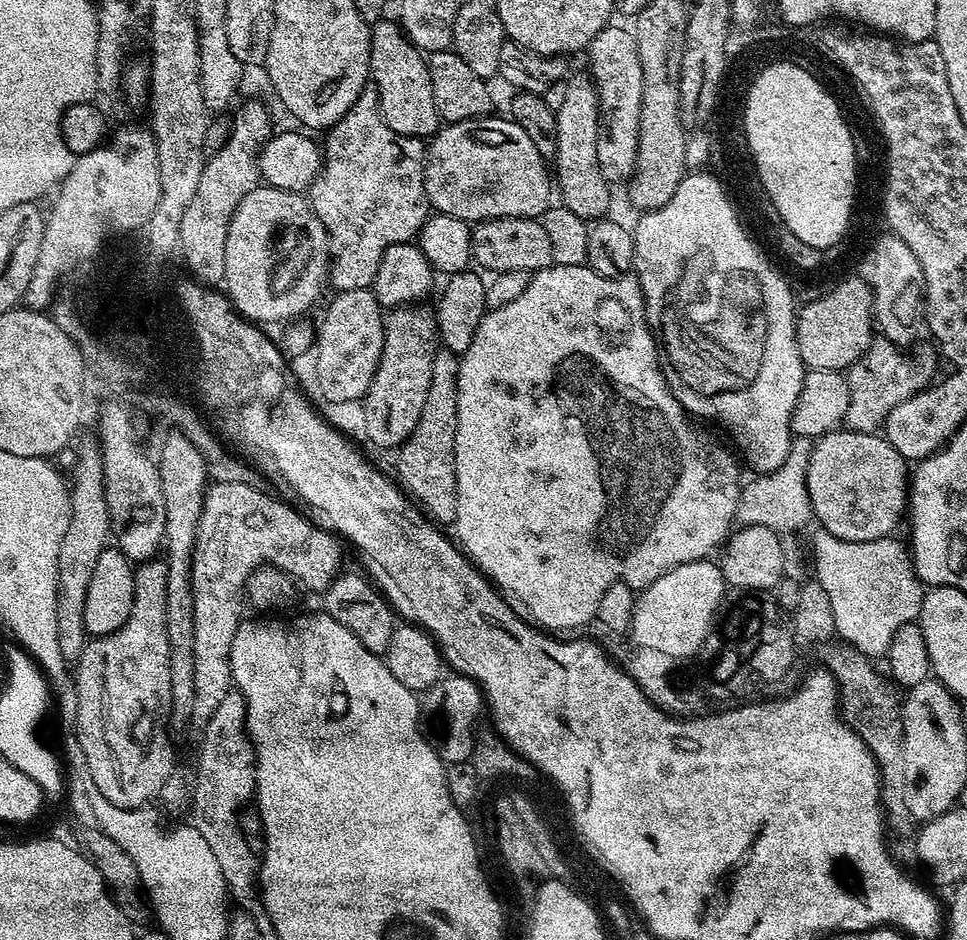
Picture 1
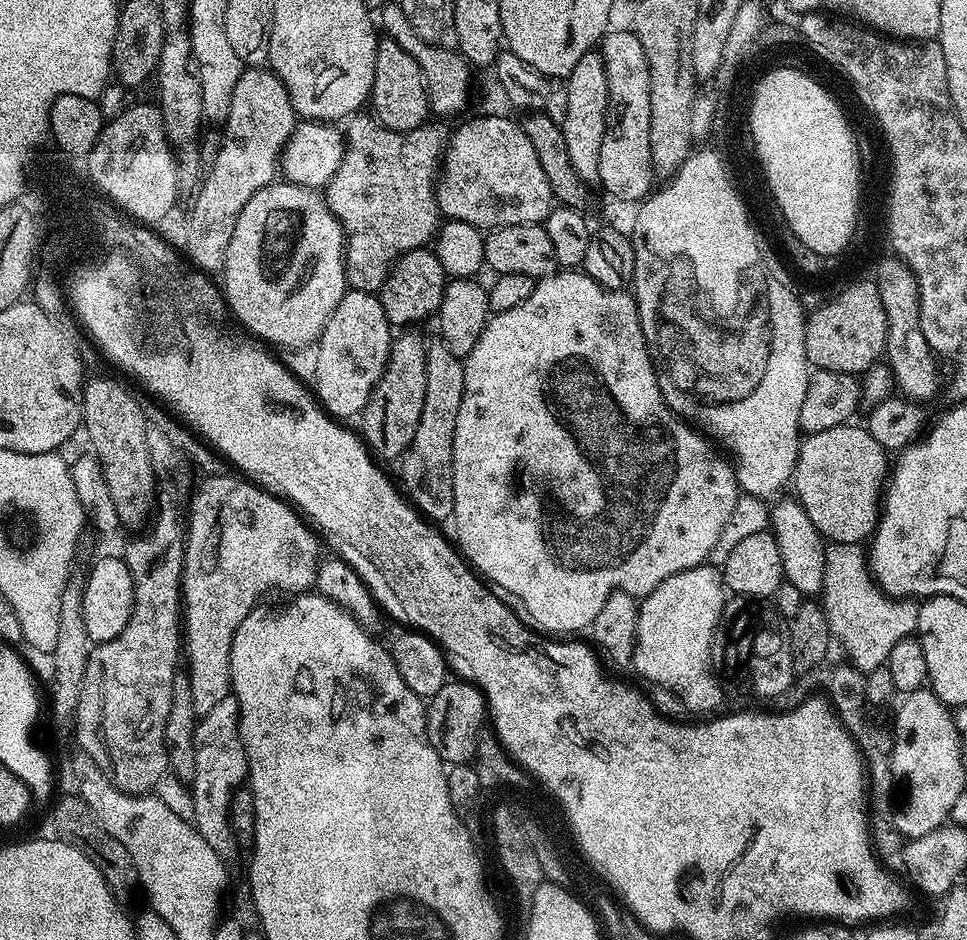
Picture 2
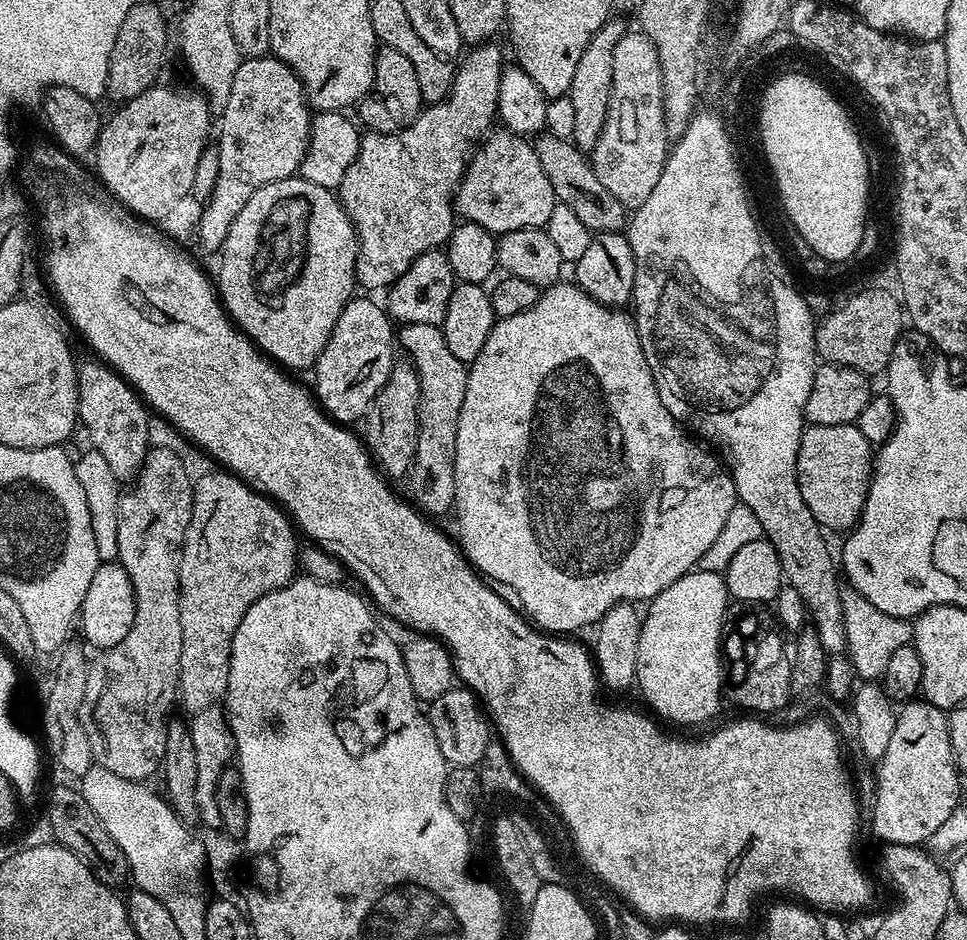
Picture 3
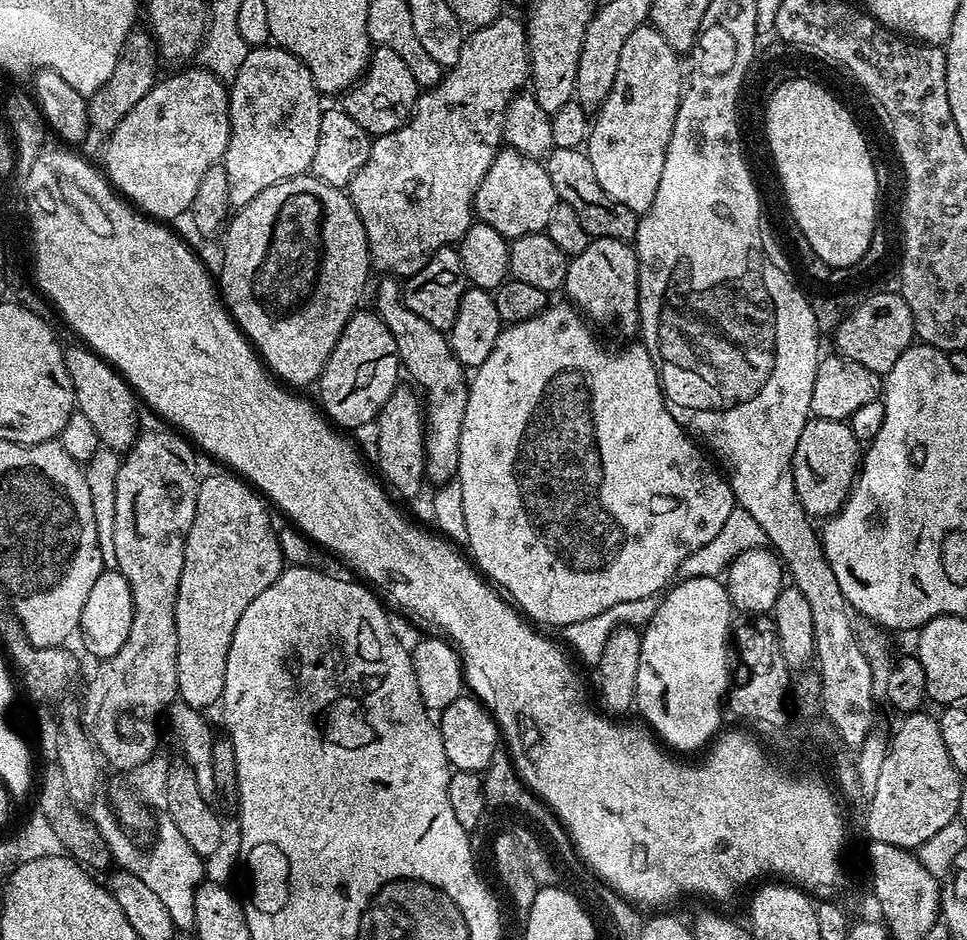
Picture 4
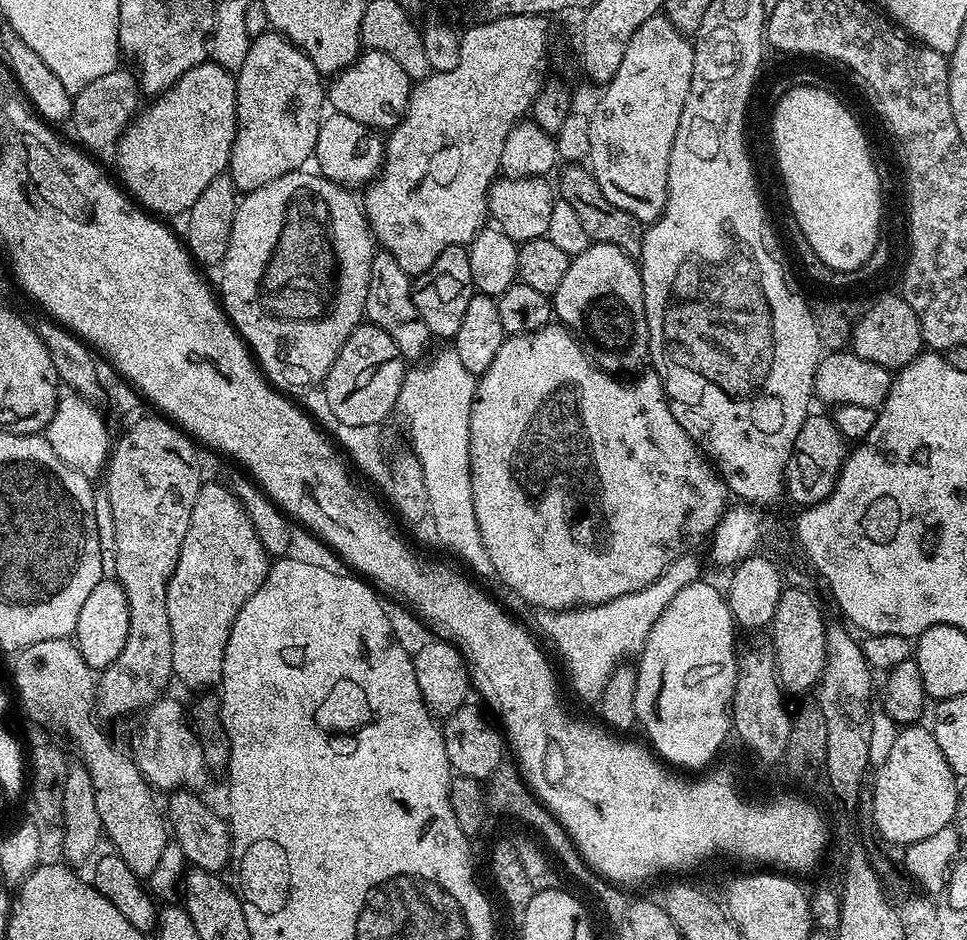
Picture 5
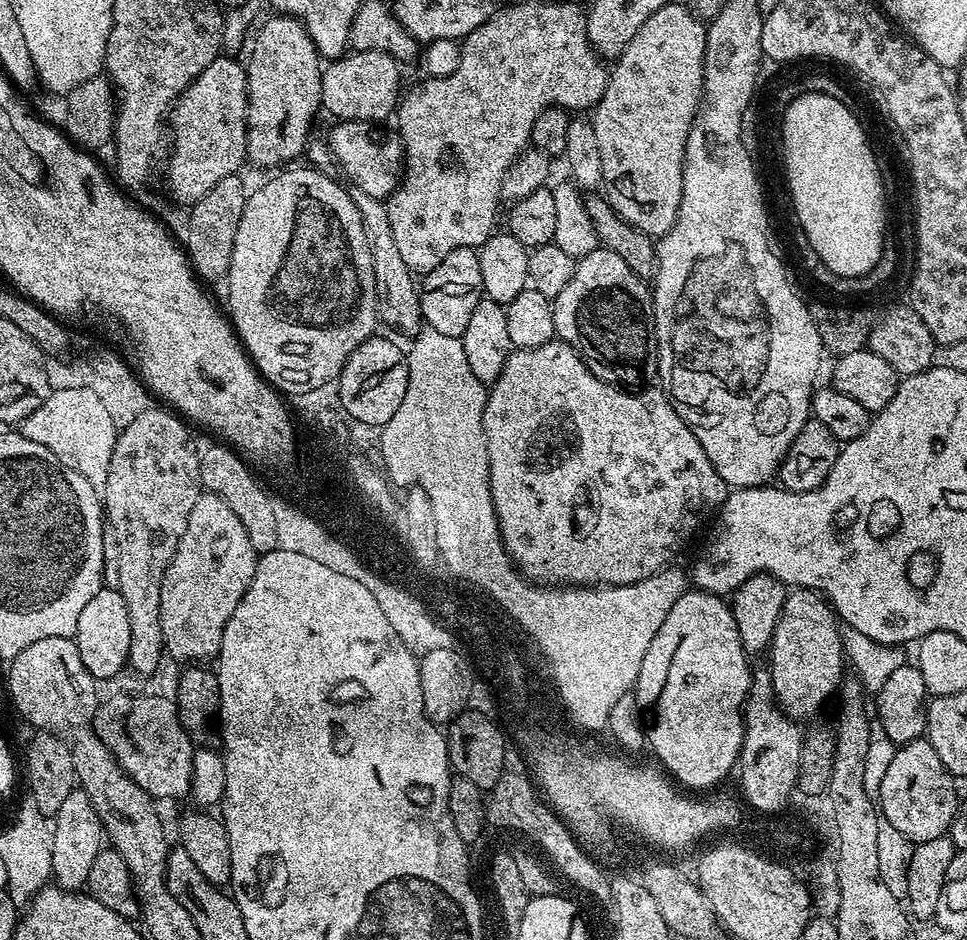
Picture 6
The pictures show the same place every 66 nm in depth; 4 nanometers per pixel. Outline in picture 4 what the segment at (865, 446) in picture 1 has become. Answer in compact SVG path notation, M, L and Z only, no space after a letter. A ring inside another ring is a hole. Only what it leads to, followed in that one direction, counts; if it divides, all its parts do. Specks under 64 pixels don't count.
M810 418L806 426L802 426L798 446L794 446L792 473L794 490L809 516L827 518L839 512L844 505L844 499L852 490L852 483L856 481L861 459L861 441L854 438L845 421Z

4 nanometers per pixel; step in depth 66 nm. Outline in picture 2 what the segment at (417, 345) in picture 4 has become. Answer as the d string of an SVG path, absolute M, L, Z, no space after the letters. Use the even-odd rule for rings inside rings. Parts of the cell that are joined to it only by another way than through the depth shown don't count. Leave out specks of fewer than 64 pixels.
M439 342L429 343L424 354L424 369L428 377L426 378L426 394L422 402L422 418L418 418L418 430L414 430L414 438L410 442L410 446L404 452L404 455L399 457L398 465L400 464L400 480L399 483L404 483L403 491L406 493L407 499L411 501L417 512L429 521L437 522L436 520L448 520L454 510L454 470L452 469L452 451L454 450L454 426L458 418L458 410L462 406L462 394L464 393L464 362L463 359L454 354L450 354L450 350L446 350L446 346Z

